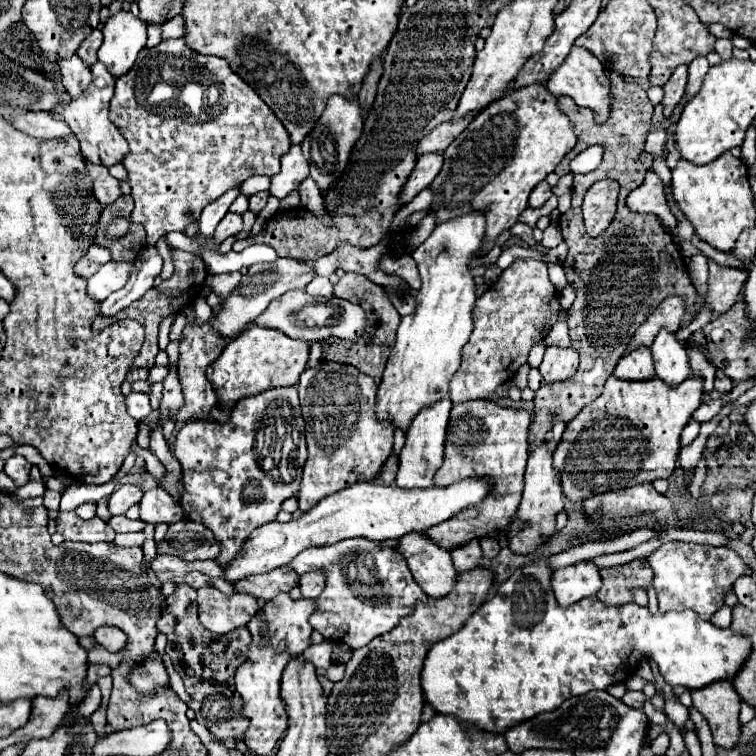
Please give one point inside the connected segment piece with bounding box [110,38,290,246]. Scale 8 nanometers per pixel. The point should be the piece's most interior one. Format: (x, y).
(177, 165)

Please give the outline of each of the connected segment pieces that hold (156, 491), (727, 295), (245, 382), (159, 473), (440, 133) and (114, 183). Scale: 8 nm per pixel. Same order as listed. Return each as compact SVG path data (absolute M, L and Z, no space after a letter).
M152 488L144 492L144 502L140 502L140 520L148 524L174 524L182 520L182 508L180 504L170 498L162 488Z
M710 262L710 278L708 278L708 298L706 302L714 312L722 314L730 310L742 294L742 286L748 278L748 270L742 268L724 268L716 262Z
M252 326L244 330L240 336L228 342L224 352L218 356L218 360L208 366L208 380L216 370L224 370L228 374L228 382L218 394L218 406L222 410L232 410L234 404L242 398L256 396L264 390L278 388L278 386L294 386L300 380L300 374L306 370L310 344L304 340L292 340L286 334L280 334L272 328L260 328Z
M142 450L142 454L140 454L142 458L144 458L144 462L146 462L146 470L154 476L154 478L158 478L158 480L162 480L164 478L164 466L160 464L160 460L152 454L152 452L148 452L148 450Z
M462 118L460 122L446 122L444 126L438 126L436 130L432 130L424 140L420 140L420 146L416 148L416 154L428 154L428 152L444 152L454 138L468 126L472 118Z
M86 162L86 170L94 180L94 196L98 202L102 202L102 206L112 204L122 194L120 182L110 176L106 166L92 166L90 162Z

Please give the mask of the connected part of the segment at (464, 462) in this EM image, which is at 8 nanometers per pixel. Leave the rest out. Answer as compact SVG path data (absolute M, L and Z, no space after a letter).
M474 400L464 404L454 404L448 420L446 432L446 448L444 448L444 464L434 476L436 486L450 486L458 480L480 476L492 478L490 496L484 502L474 506L470 514L458 514L448 522L424 530L434 544L442 550L456 550L470 542L472 538L486 538L504 532L510 526L512 516L518 510L522 488L524 488L524 468L528 460L528 426L530 414L524 410L502 408L490 400Z

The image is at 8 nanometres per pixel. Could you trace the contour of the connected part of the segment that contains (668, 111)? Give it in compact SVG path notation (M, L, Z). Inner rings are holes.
M678 66L676 72L672 74L672 78L664 84L664 98L662 98L662 106L664 106L664 118L668 120L674 112L674 108L678 106L680 98L684 96L684 88L686 88L686 74L688 66Z

